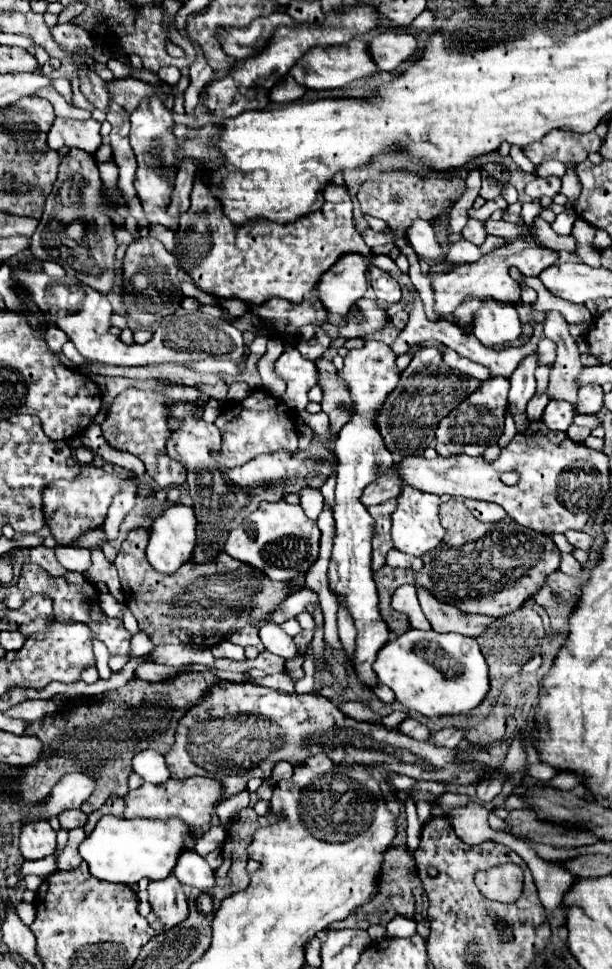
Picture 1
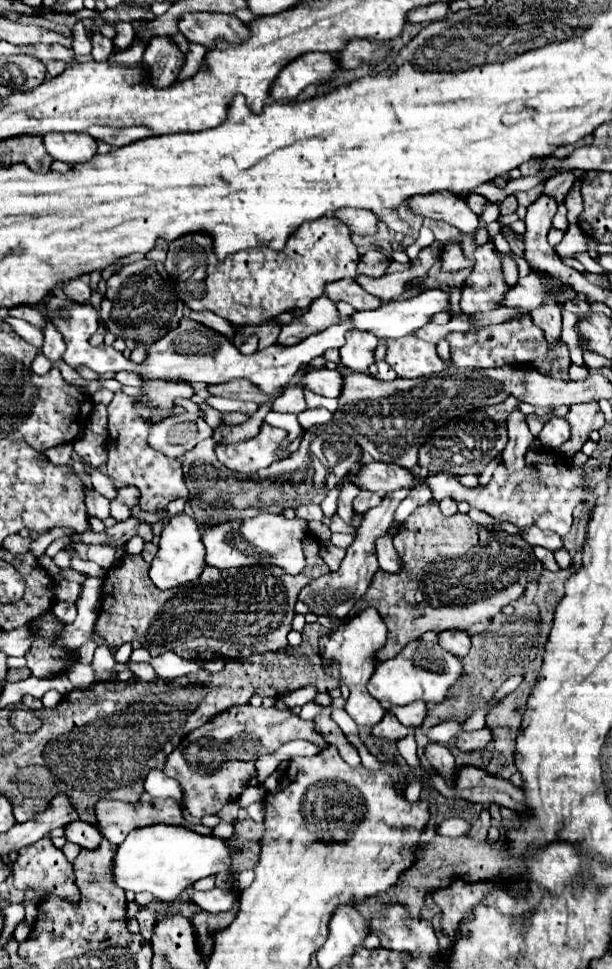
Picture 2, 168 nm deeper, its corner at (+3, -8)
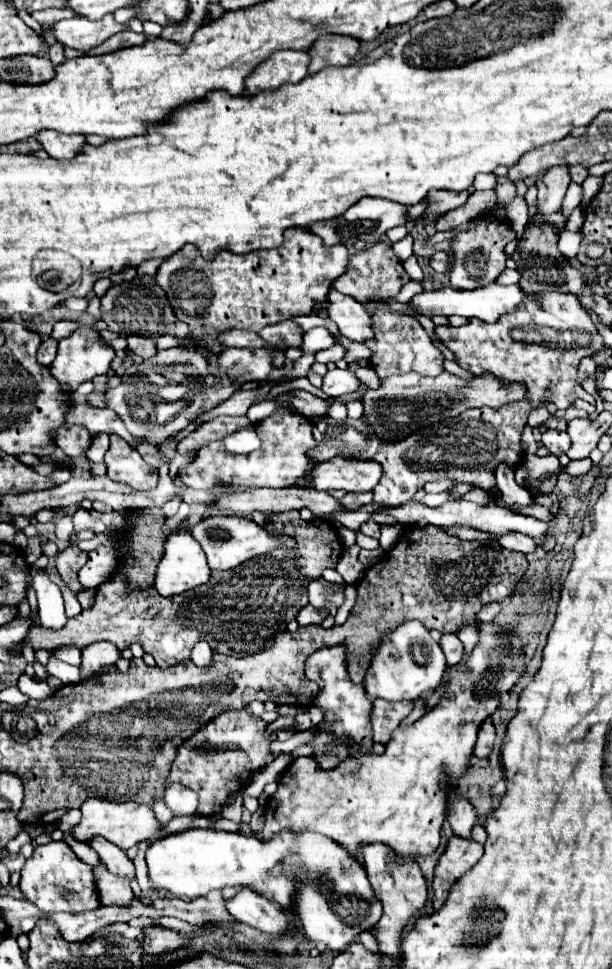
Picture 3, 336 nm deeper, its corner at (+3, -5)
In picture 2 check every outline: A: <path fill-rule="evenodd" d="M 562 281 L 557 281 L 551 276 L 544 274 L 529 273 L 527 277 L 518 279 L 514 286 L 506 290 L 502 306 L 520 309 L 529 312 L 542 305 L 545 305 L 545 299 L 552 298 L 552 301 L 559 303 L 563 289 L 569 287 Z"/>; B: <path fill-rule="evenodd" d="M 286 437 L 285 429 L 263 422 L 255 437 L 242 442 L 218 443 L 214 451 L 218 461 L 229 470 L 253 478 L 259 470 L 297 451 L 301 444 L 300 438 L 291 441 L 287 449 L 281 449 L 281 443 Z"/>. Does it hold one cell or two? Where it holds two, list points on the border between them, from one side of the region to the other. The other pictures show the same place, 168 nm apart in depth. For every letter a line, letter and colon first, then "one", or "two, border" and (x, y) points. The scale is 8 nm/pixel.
A: one
B: one

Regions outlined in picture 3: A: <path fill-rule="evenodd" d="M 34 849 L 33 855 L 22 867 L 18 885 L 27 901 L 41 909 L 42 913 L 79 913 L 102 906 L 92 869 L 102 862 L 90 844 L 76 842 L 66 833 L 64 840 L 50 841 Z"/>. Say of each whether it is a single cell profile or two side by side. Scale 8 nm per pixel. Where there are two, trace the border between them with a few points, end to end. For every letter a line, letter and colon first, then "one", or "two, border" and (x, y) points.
A: two, border (64, 840), (70, 849), (91, 867)

